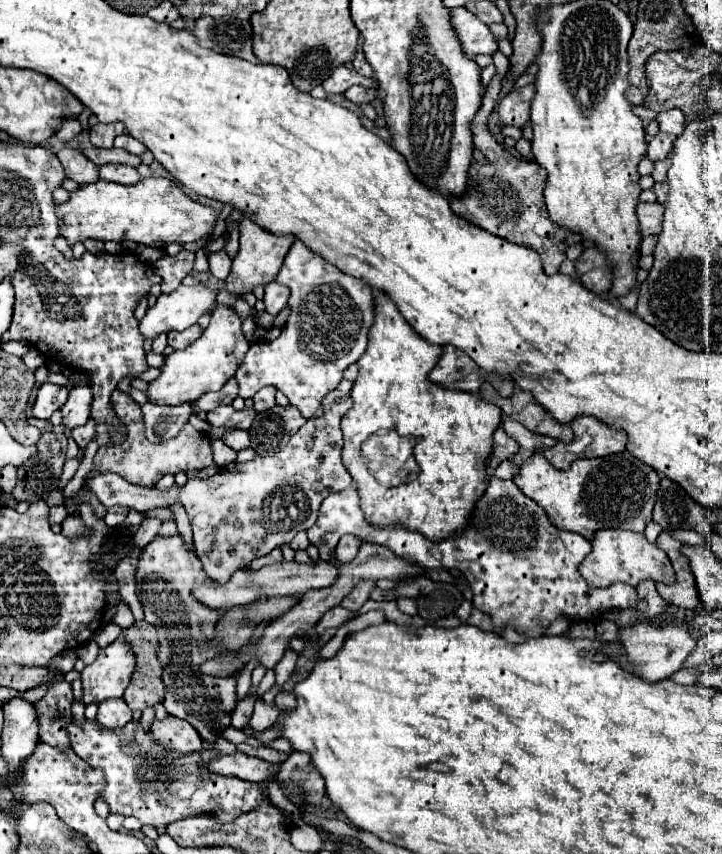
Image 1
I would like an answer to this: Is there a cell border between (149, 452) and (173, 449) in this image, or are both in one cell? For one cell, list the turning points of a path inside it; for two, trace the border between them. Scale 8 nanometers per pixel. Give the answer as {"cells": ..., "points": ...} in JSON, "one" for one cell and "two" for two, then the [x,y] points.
{"cells":"one","points":[[161,450]]}

